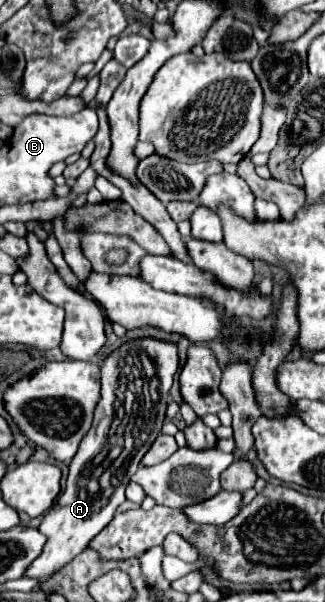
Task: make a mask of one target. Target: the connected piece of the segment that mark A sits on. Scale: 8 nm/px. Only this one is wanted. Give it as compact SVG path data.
M151 338L125 342L103 360L101 402L97 404L93 426L69 464L65 492L39 526L39 532L45 534L47 542L41 556L27 568L25 576L35 578L37 582L49 580L57 570L81 554L111 522L115 508L125 502L125 488L137 472L141 458L159 436L177 368L177 346Z

